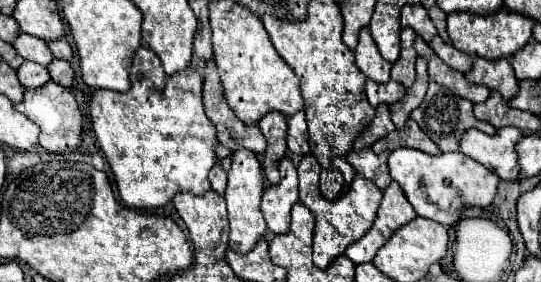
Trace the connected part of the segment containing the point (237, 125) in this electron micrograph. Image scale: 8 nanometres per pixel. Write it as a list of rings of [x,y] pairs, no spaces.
[[[206,62],[204,68],[204,108],[210,122],[216,126],[218,140],[230,150],[246,148],[254,154],[260,154],[266,150],[266,138],[258,130],[258,126],[246,126],[238,116],[232,112],[224,98],[224,90],[216,72],[216,62]]]

